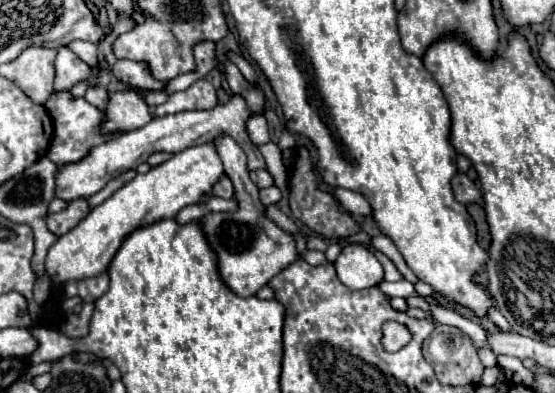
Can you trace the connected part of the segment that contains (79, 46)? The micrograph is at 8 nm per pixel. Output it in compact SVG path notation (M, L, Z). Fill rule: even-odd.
M78 40L69 43L68 47L90 67L93 68L98 65L97 45Z

